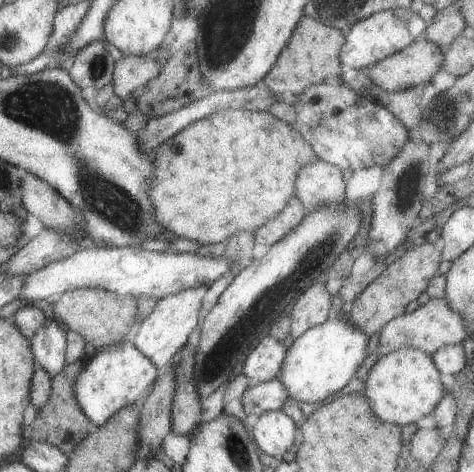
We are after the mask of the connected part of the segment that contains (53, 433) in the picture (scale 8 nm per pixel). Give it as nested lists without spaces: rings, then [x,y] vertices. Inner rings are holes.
[[[78,359],[73,363],[66,363],[64,368],[56,376],[51,378],[51,389],[46,405],[42,405],[36,418],[31,423],[23,423],[21,434],[26,442],[46,441],[58,446],[68,456],[97,426],[82,412],[75,402],[74,383],[78,373],[83,369],[84,359]]]

